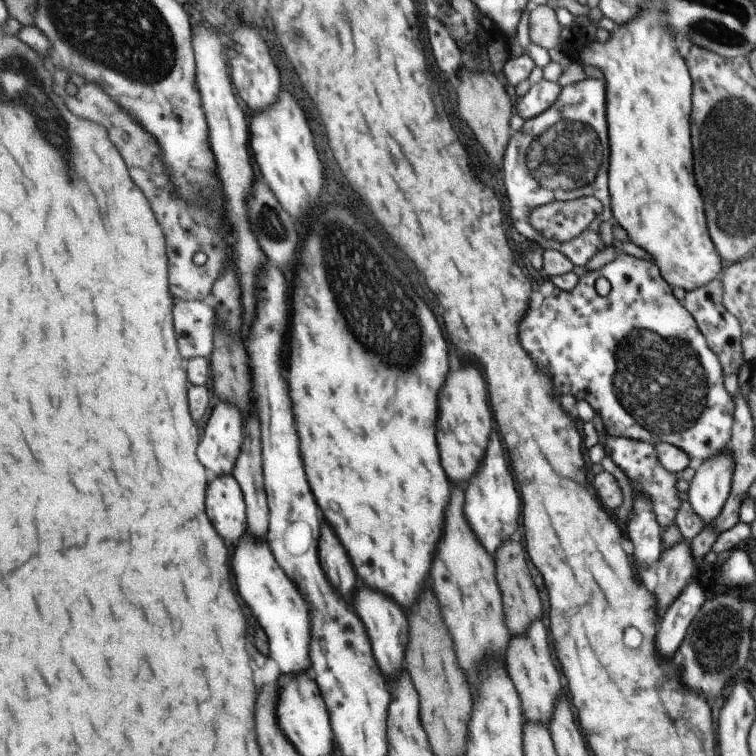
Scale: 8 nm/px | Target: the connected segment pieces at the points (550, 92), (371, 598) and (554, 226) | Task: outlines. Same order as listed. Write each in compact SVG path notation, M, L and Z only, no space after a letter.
M539 80L535 84L531 84L529 92L521 98L517 98L517 114L525 120L537 118L539 114L543 114L547 108L551 108L555 104L555 100L559 98L561 88L553 82L547 80Z
M361 586L359 594L355 594L353 606L359 618L363 618L363 626L367 626L367 634L371 634L369 636L371 650L375 650L375 660L379 662L379 670L383 670L383 674L387 676L397 674L403 662L403 650L407 642L407 622L401 608L381 592L371 590L367 586Z
M585 196L569 202L551 202L531 212L531 224L547 240L569 242L587 230L601 210L601 200Z

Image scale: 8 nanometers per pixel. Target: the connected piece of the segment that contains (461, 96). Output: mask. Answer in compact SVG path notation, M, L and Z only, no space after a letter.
M463 66L459 70L459 88L457 88L457 110L461 120L469 126L475 140L481 144L489 162L495 164L499 170L503 162L503 154L509 144L509 118L511 118L511 104L503 90L503 86L491 74L473 74L467 72Z

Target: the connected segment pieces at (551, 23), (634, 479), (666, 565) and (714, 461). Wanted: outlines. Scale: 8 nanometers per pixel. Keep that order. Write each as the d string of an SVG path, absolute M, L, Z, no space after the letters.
M533 6L529 14L529 38L533 44L551 50L555 46L563 46L559 38L561 24L557 22L555 10L549 6Z
M607 436L605 454L609 454L613 458L613 462L627 474L633 492L647 498L659 528L665 530L667 526L673 526L675 518L677 518L677 512L679 512L679 506L681 506L679 486L677 486L679 478L681 478L681 472L677 474L677 472L665 470L665 466L659 462L659 456L657 456L657 450L653 448L653 444L635 442L635 440L629 440L629 438L609 438Z
M683 540L675 544L671 550L665 550L657 562L657 586L655 586L655 598L659 598L659 612L665 612L665 608L683 594L687 584L695 578L695 560L691 554L689 540Z
M723 450L723 454L715 458L707 458L695 470L693 480L689 482L689 504L693 512L709 526L715 520L731 492L731 480L735 472L735 456L733 450Z

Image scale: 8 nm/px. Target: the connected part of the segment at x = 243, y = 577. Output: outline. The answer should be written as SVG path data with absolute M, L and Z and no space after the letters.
M249 534L249 538L237 548L235 552L235 578L239 584L239 592L247 606L257 616L259 624L269 636L271 644L271 656L279 662L283 674L301 672L311 668L309 658L309 644L313 642L313 622L309 622L309 604L303 598L299 586L291 576L283 570L279 560L275 558L275 552L271 550L271 544L267 538L255 538Z

